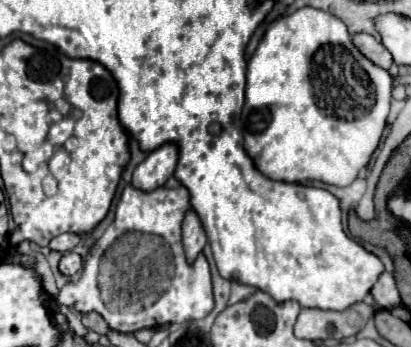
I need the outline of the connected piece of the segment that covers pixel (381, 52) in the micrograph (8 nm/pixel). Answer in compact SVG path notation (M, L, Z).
M354 34L352 36L352 40L354 40L354 46L370 60L370 62L374 62L376 66L380 66L380 68L384 68L384 70L388 70L390 66L392 66L392 54L374 38L374 36L370 36L370 34Z

